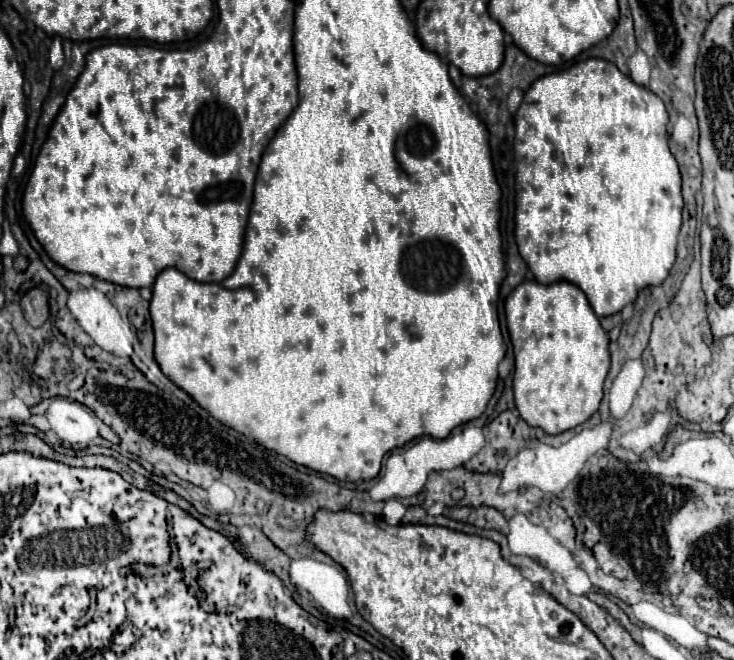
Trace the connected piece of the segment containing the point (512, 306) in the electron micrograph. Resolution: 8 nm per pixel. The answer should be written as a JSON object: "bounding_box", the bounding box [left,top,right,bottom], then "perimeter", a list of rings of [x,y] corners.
{"bounding_box":[505,280,610,434],"perimeter":[[[524,280],[506,298],[505,313],[515,356],[514,401],[520,416],[548,434],[560,434],[586,422],[600,406],[610,368],[609,337],[588,304],[586,294],[566,280],[552,284]]]}

